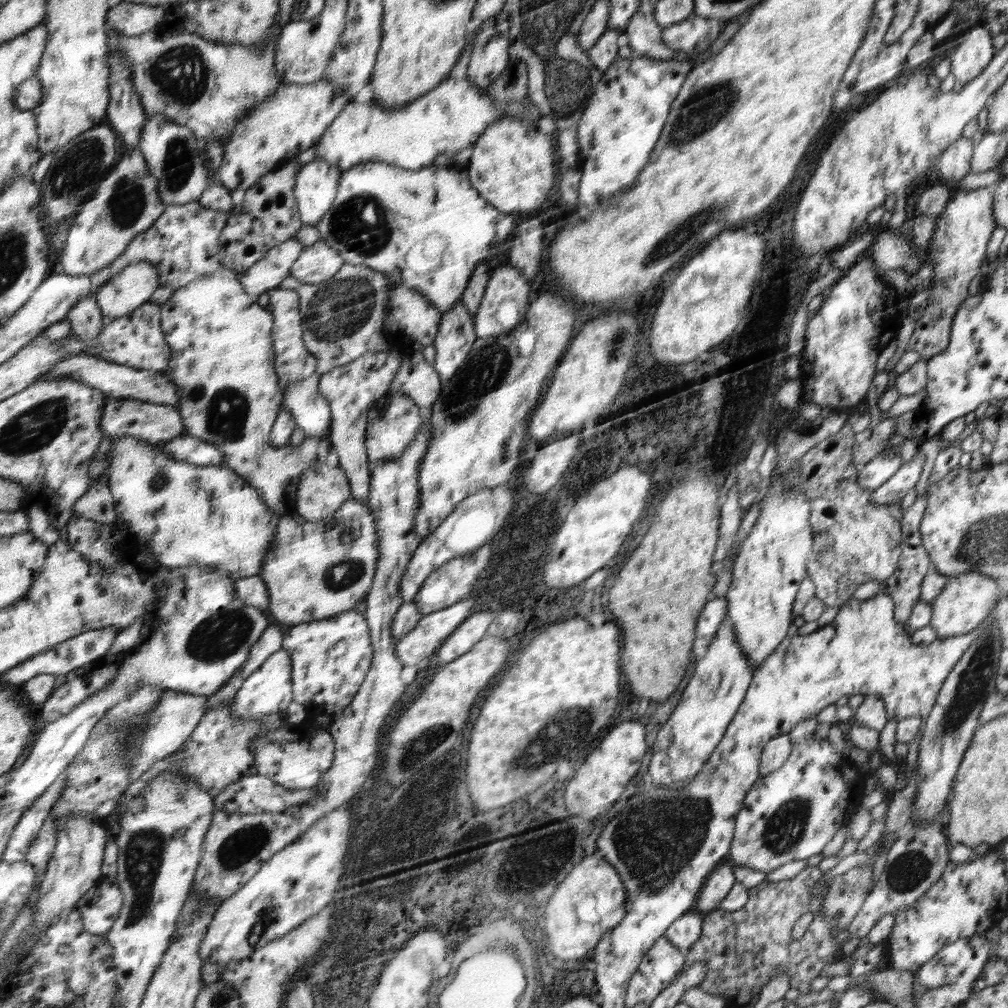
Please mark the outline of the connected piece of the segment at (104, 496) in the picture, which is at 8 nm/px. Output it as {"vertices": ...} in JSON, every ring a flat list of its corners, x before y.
{"vertices":[[100,476,100,479,90,483,86,494,74,504,72,518,82,516,90,520,100,521,100,524,114,523,117,516,113,501,109,485]]}

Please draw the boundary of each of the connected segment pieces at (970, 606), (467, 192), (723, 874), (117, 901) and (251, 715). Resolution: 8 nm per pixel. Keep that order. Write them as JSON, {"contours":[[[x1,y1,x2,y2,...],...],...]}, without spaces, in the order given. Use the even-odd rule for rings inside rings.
{"contours":[[[965,572,960,576,948,576,944,590,930,602,932,616,929,625,935,629,938,638,953,637,973,631,989,616,991,608,1007,595,996,583,996,579,979,572]],[[363,161,343,171,335,202,315,227,345,263,374,268,396,284,424,293,443,314,461,300,476,267,506,242,516,224,518,218,500,212,474,188,465,168,432,164,412,171,386,162]],[[728,864,726,866,721,865,720,868,712,872,708,883,704,884,704,890,700,892,699,900,696,900,694,911,704,918,706,914,718,909,718,905,726,898,734,884,737,884,737,881,732,866,728,866]],[[114,882,98,883,96,892,90,902,76,906,82,913,84,928,92,934,104,935,118,918,122,907,122,892]],[[283,648,264,662,258,671,239,688,238,694,231,700,231,715,235,719,259,719,287,710,292,698,292,661,290,654]]]}

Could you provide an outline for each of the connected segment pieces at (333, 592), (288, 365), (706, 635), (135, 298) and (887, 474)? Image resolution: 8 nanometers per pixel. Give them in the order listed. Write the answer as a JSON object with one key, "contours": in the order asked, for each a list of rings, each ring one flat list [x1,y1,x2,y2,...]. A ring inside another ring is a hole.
{"contours":[[[348,499,348,504,344,504,340,512,336,511,336,519,333,521,334,528,328,528,324,532,312,532,310,538,302,538,296,542,290,540,288,544,278,542,277,532,272,544,272,552,268,554,258,575,264,580,270,593,271,605,266,613,274,616,281,625,308,623,352,611,356,604,366,598,371,591,379,552,378,536,374,528,375,518,367,501]],[[275,287,256,298,258,303,275,317,275,368,279,375,279,385,283,386,282,390,286,390,292,384,296,384,296,381,308,378,318,366,318,361,312,356,303,340,303,315,300,307,300,296,295,290]],[[712,597,712,604,704,608,704,616,700,616,700,636,696,636,696,658,704,658,710,643,715,639,716,633,727,617,728,603,725,597]],[[147,260,133,262,98,290,97,302,105,322,130,314,147,302,158,286,159,272]],[[880,453,857,474,857,482,862,488,872,489,886,483,902,466,900,454]]]}

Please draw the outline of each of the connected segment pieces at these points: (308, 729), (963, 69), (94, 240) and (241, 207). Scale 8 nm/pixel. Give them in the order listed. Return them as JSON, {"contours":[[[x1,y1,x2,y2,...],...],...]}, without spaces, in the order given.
{"contours":[[[284,718,281,728,274,732,263,732,255,743,255,765,257,772,270,777,276,784,287,789,316,787,323,775,330,770,335,760,335,741,331,733,318,728,313,719,289,724]],[[973,26,966,34,966,41,954,48,951,73,962,85,976,78,994,59,996,52,992,38,987,28]],[[136,148,130,157,120,160,120,164,109,172,108,178,99,184,95,196,72,217,56,269,70,276,92,276,106,270,126,250,128,244,140,232,148,230,165,210,166,204,163,203,158,180,150,174,143,152]],[[294,158,285,159,268,171,253,187,248,188,243,202,234,205,229,211,231,216,228,217,219,238,223,244,221,260,224,268,234,271,240,277,271,248,294,238,297,231,303,227,293,194,296,173,300,167,302,166,296,164]]]}

